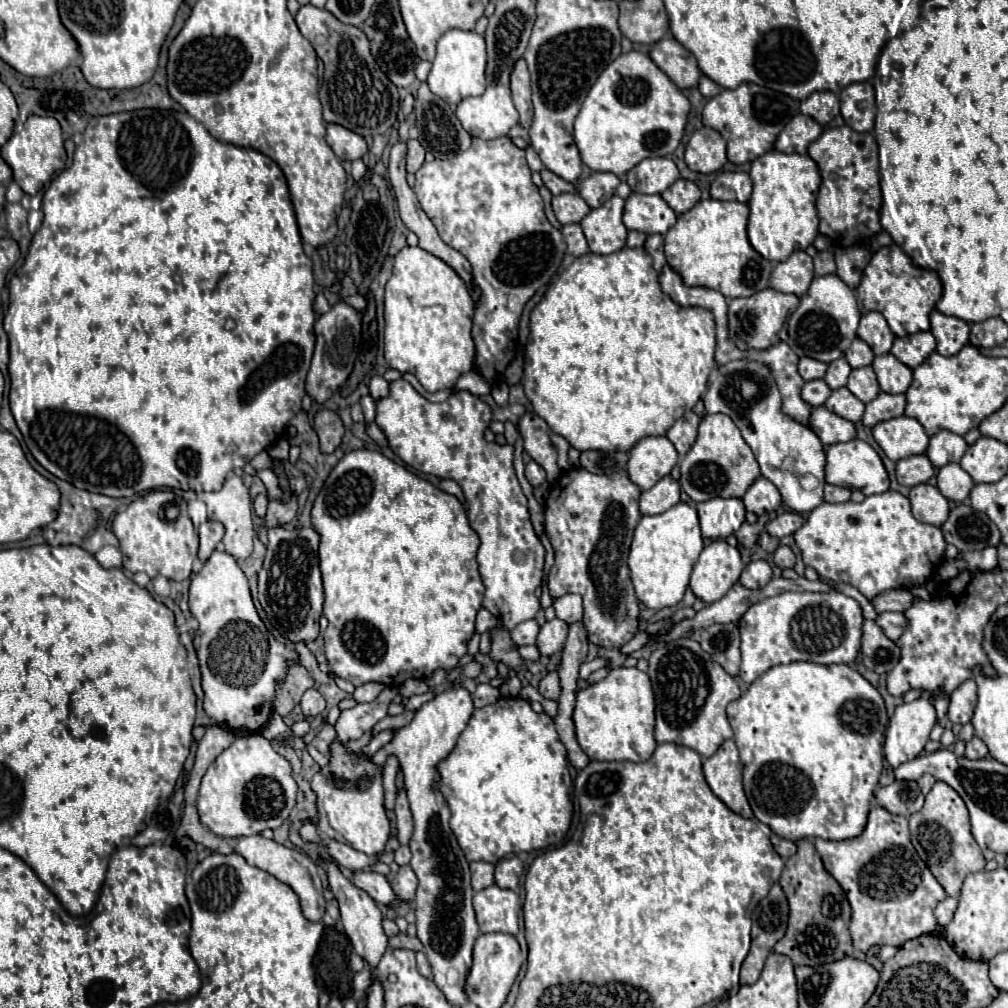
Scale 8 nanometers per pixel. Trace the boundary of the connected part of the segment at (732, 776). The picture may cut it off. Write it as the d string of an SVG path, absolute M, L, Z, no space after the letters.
M732 739L724 741L720 749L704 761L706 783L714 795L734 813L752 819L752 809L742 789L742 765L738 757L736 743Z

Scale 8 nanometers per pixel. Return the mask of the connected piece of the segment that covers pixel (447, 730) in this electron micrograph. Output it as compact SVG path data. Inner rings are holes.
M450 689L424 703L410 725L402 727L396 737L374 755L374 763L382 763L394 755L404 771L404 783L408 791L410 809L414 815L414 835L410 839L412 869L418 877L418 893L414 901L418 939L424 943L424 953L430 961L436 987L444 993L448 1003L462 1007L468 997L464 993L466 975L472 967L472 945L480 935L474 907L468 861L454 839L450 829L450 809L442 793L438 791L438 763L450 755L458 735L464 731L474 711L472 695L466 689Z

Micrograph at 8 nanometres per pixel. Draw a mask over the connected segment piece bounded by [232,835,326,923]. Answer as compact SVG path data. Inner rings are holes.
M250 835L250 837L234 837L234 851L238 855L242 855L250 865L268 871L270 875L274 875L278 881L286 883L300 899L300 907L306 919L318 923L324 917L324 897L322 897L322 881L318 875L318 865L304 853L300 853L300 849L292 849L286 845L280 845L272 839L266 839L262 835Z

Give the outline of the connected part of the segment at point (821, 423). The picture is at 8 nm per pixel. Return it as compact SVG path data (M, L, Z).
M814 407L812 417L810 417L810 429L820 437L824 445L852 441L856 437L854 423L838 417L826 407Z

